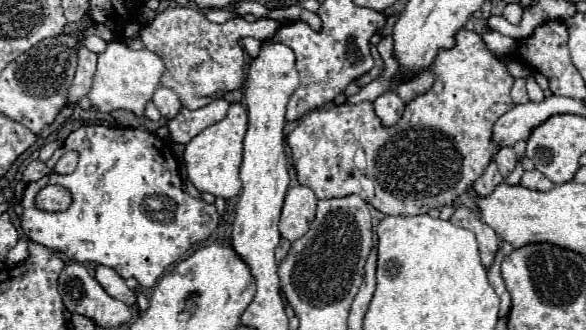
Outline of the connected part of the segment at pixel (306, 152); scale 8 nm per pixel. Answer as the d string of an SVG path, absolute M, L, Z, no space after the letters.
M460 29L456 33L456 43L452 49L442 49L436 55L432 69L436 77L432 89L412 99L396 125L382 125L372 103L368 101L358 105L334 105L330 109L322 107L306 113L286 135L298 181L314 189L318 199L346 197L356 193L384 215L428 213L430 209L452 205L462 193L472 189L474 181L484 173L492 157L498 153L498 147L490 143L490 131L496 119L514 107L510 99L514 77L496 59L496 55L488 51L482 37L468 29Z

